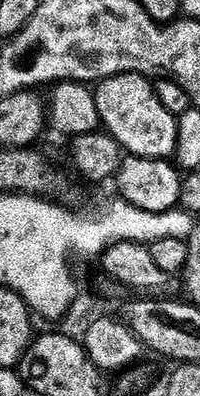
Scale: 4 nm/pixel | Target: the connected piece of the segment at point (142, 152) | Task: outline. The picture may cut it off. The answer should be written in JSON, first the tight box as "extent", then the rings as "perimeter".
{"extent":[96,72,179,160],"perimeter":[[[141,72],[132,74],[116,74],[110,78],[100,79],[96,83],[97,107],[101,117],[101,125],[107,133],[121,146],[126,155],[134,158],[160,158],[169,160],[176,155],[177,141],[179,140],[178,115],[168,110],[166,99],[156,94],[152,81],[145,79]]]}

